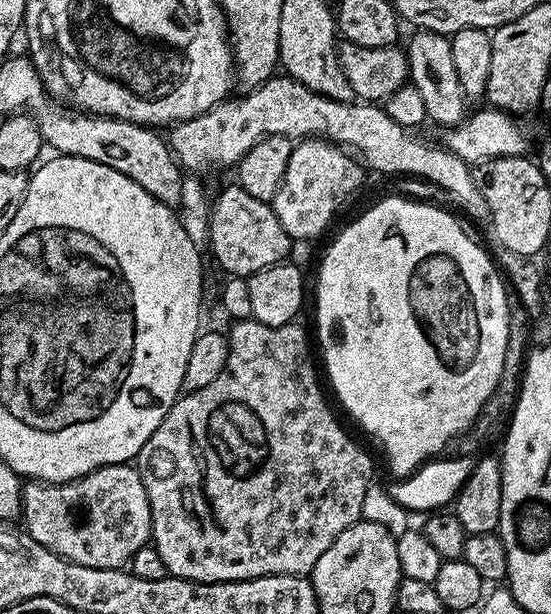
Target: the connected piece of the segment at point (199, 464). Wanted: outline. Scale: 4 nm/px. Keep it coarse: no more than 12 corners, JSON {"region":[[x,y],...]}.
{"region":[[299,322],[225,370],[139,451],[168,573],[301,576],[371,456]]}

